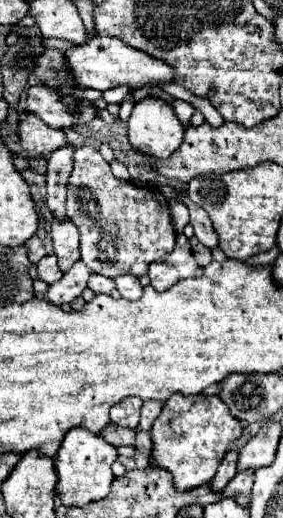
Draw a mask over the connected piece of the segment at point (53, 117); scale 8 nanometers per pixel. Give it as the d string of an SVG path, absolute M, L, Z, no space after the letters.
M46 85L30 87L26 93L26 111L36 113L48 127L64 129L64 127L76 127L76 125L88 125L98 111L92 107L88 99L84 99L84 113L80 117L72 117L64 105L60 105L60 93L52 93Z

